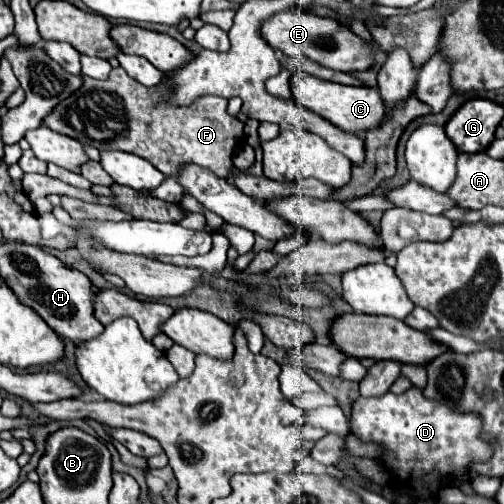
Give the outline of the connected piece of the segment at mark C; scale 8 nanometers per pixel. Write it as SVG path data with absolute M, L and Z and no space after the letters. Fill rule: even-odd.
M294 72L290 78L290 90L298 106L304 106L304 110L310 110L334 126L338 126L344 132L368 132L376 128L382 122L384 116L384 102L378 90L368 86L344 86L334 84L328 80L318 80L316 76L310 76L306 72Z

